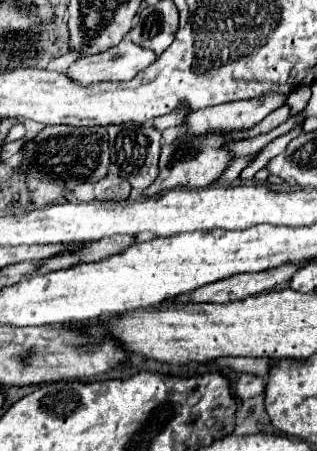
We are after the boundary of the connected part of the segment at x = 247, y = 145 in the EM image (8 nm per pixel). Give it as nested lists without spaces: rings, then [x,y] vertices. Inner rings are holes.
[[[290,117],[285,123],[277,126],[274,130],[257,137],[231,142],[226,144],[226,150],[232,152],[234,158],[247,156],[260,152],[268,143],[277,137],[288,133],[297,123],[296,117]]]

